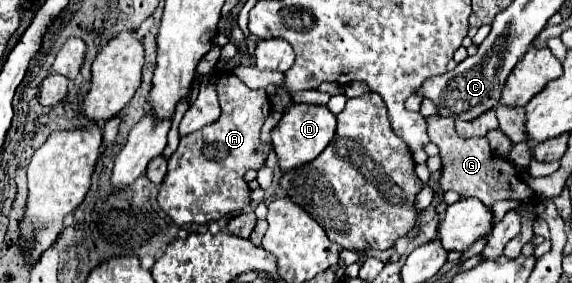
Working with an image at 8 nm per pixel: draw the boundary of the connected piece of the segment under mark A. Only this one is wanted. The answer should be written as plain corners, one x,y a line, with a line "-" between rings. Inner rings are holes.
220,72
218,74
218,100
220,100
220,108
222,108
218,122
182,136
176,152
168,158
168,174
160,186
158,204
180,226
190,224
190,222
208,224
208,222
216,222
228,214
242,212
250,204
250,192
252,192
248,182
244,180
244,174
250,168
260,168
268,156
266,148
260,144
260,128
272,110
266,90
262,90
262,88
252,90
240,78
236,78
232,72

